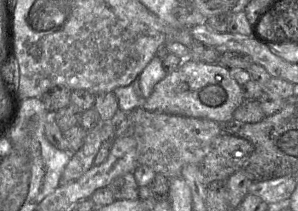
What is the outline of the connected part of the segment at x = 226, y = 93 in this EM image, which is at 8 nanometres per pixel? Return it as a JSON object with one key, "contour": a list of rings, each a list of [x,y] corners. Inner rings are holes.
{"contour":[[[186,59],[154,86],[150,97],[141,107],[149,112],[201,118],[229,125],[233,121],[235,110],[244,100],[242,86],[233,78],[228,68],[218,62],[207,64]]]}

